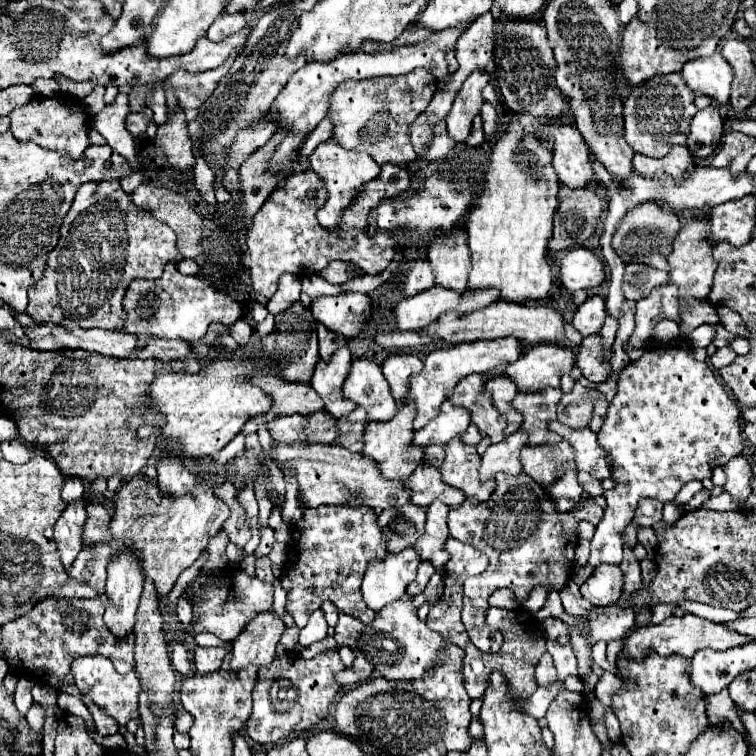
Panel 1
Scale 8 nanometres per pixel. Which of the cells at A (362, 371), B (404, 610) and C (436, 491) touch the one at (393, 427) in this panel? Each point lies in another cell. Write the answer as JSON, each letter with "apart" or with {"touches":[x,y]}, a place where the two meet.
{"A":{"touches":[388,419]},"B":"apart","C":{"touches":[413,470]}}

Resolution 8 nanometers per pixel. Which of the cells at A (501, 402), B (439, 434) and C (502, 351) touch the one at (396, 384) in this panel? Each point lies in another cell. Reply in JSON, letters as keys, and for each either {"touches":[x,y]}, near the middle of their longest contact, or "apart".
{"A":"apart","B":"apart","C":{"touches":[410,380]}}

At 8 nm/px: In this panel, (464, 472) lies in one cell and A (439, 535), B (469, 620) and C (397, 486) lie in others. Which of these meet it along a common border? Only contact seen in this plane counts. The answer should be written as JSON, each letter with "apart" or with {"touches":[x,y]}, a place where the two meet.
{"A":"apart","B":{"touches":[489,496]},"C":"apart"}

